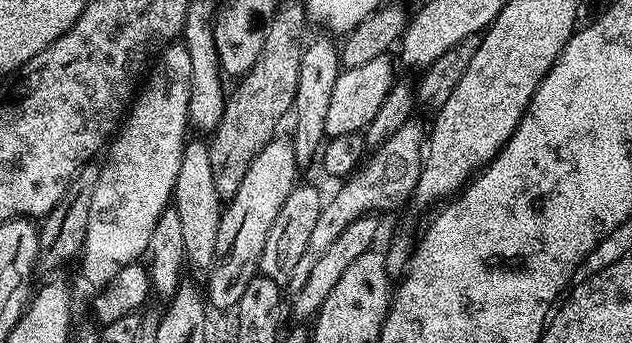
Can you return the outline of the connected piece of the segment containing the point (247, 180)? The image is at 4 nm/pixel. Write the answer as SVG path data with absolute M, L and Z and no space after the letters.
M290 140L279 141L267 142L265 148L253 156L241 180L241 188L237 188L219 215L217 252L209 268L211 283L205 286L206 301L219 310L230 311L238 307L249 280L253 280L259 273L259 261L265 249L265 240L269 237L269 228L273 228L273 220L277 220L281 204L289 200L289 192L293 192L297 185L295 173L300 173L301 167L295 163L293 144Z

